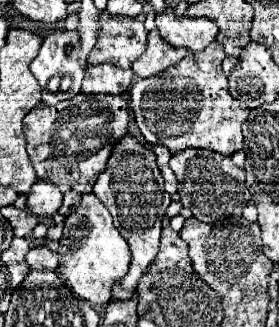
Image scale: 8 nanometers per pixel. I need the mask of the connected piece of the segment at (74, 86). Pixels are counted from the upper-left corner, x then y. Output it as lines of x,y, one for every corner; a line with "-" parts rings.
58,30
44,38
38,56
32,60
30,70
38,84
42,86
42,102
52,106
62,100
70,100
80,94
80,84
84,78
84,70
78,66
78,52
80,52
80,38
78,32

